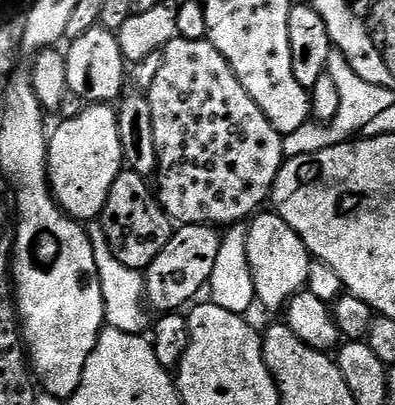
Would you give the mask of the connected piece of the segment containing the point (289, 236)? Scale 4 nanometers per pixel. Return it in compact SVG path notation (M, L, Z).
M262 211L254 215L251 220L249 232L245 244L248 246L248 258L251 262L252 274L255 278L255 288L260 307L284 309L289 301L302 291L309 283L311 271L311 253L309 247L305 245L303 238L296 232L282 216L278 216L276 211Z

